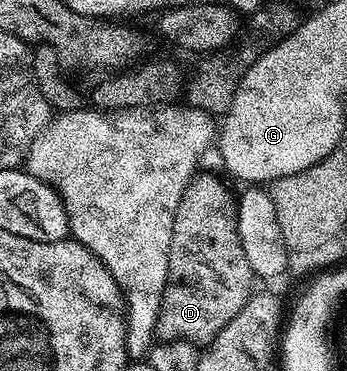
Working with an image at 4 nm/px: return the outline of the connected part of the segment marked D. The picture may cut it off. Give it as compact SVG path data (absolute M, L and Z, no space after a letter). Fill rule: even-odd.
M214 172L195 173L174 213L168 276L166 287L162 292L158 322L154 325L154 330L161 330L161 333L168 338L175 335L209 337L209 334L220 333L228 324L228 320L232 320L232 316L236 316L240 308L244 308L252 293L250 285L255 285L256 282L248 260L244 256L244 248L240 244L235 191L230 191L218 177L219 175Z

